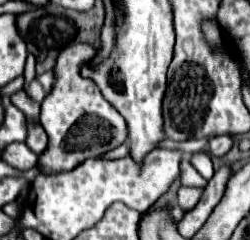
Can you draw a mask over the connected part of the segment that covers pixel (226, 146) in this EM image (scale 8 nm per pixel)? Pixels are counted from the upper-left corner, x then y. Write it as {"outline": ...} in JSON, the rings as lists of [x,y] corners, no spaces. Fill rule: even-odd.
{"outline":[[[221,135],[221,137],[215,137],[215,139],[209,141],[209,151],[213,155],[221,157],[221,155],[225,155],[231,149],[231,145],[233,145],[233,139],[229,135]]]}

